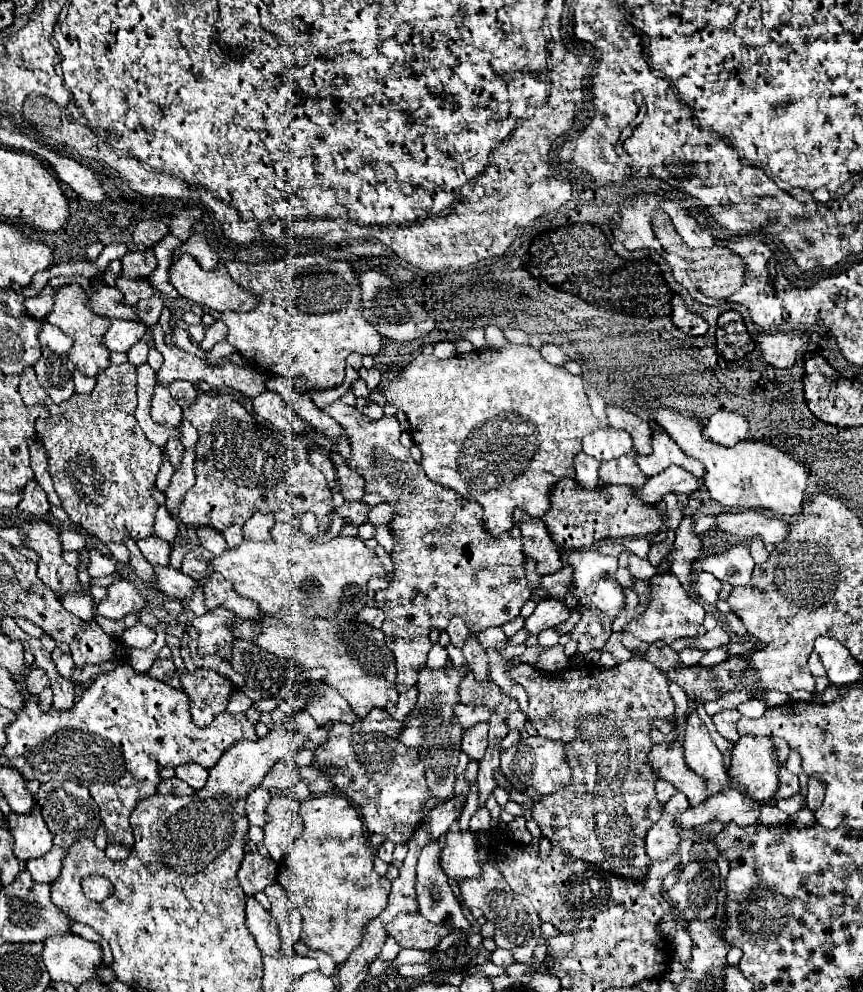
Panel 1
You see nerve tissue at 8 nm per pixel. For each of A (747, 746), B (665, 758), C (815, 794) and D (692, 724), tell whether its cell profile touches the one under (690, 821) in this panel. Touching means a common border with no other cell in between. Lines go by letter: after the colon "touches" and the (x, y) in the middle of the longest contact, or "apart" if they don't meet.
A: touches (755, 800)
B: touches (701, 803)
C: apart
D: touches (721, 791)

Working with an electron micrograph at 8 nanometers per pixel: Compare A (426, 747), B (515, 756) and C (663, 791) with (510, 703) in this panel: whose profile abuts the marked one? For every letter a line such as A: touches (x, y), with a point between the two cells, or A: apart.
A: touches (459, 685)
B: apart
C: apart

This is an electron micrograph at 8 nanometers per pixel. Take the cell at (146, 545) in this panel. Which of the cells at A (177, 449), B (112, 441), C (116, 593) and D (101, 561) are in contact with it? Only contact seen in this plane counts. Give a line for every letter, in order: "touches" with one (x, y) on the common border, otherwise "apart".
A: apart
B: touches (145, 537)
C: apart
D: apart

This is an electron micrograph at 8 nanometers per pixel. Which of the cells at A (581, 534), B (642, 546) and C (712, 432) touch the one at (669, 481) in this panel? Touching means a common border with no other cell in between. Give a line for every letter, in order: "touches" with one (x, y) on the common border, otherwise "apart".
A: touches (641, 499)
B: apart
C: apart

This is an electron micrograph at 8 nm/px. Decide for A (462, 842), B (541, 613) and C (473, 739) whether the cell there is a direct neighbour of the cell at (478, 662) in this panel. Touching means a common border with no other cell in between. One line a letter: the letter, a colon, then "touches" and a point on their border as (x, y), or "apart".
A: apart
B: apart
C: apart

